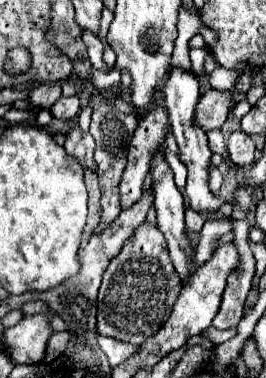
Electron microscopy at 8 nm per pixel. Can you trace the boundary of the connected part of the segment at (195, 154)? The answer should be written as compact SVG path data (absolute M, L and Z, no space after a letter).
M174 66L170 70L170 74L168 74L166 84L160 88L160 92L164 96L164 106L166 106L168 116L170 116L172 134L174 134L174 138L178 142L178 148L180 148L180 160L188 168L186 194L190 198L190 206L196 212L218 210L222 206L222 198L214 198L214 194L208 188L208 166L210 166L212 152L208 148L206 132L196 122L196 106L198 106L198 100L200 100L200 84L198 84L198 78L196 78L196 74L192 70L184 70L184 68Z

